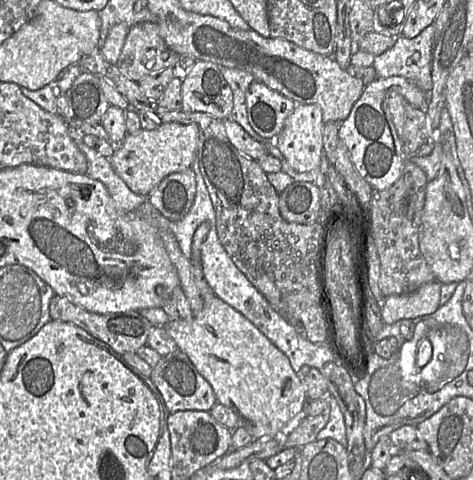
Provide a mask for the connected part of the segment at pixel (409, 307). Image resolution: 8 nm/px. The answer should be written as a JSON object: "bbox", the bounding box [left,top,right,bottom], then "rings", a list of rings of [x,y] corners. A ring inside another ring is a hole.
{"bbox":[381,281,441,324],"rings":[[[433,281],[416,290],[386,297],[381,307],[381,316],[385,324],[401,319],[411,319],[433,313],[440,307],[441,283]]]}

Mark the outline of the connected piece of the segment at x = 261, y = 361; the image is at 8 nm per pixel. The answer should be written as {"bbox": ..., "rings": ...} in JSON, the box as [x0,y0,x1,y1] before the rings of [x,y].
{"bbox":[163,296,309,439],"rings":[[[217,296],[203,299],[201,311],[191,321],[169,320],[163,327],[175,341],[177,348],[211,385],[217,402],[233,410],[238,416],[238,426],[244,427],[254,439],[279,436],[284,426],[303,409],[305,402],[309,403],[304,385],[288,358],[241,313]]]}

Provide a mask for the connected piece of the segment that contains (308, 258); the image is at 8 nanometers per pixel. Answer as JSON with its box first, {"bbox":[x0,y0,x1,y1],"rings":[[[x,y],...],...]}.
{"bbox":[159,112,328,343],"rings":[[[204,112],[159,113],[162,123],[195,124],[199,129],[195,163],[215,209],[219,242],[250,283],[284,314],[294,314],[312,343],[327,342],[328,329],[320,304],[316,256],[322,221],[297,224],[285,221],[279,211],[279,194],[257,160],[246,157],[229,141],[223,120]]]}

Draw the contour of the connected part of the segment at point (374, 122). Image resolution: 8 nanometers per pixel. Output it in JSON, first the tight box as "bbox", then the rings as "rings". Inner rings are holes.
{"bbox":[339,76,428,191],"rings":[[[403,76],[377,78],[364,88],[349,116],[339,127],[339,137],[347,147],[355,169],[376,191],[391,187],[400,178],[406,162],[401,137],[397,134],[392,120],[388,121],[386,118],[384,111],[384,100],[390,91],[398,92],[412,106],[426,111],[428,93],[413,81]]]}

